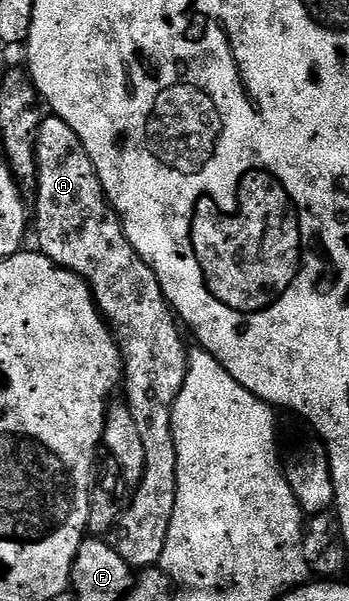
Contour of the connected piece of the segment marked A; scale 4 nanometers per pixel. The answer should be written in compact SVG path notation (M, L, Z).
M53 116L43 117L38 129L36 158L38 203L32 206L32 226L38 229L37 249L47 254L57 266L71 270L90 285L94 302L122 354L126 390L124 401L136 419L136 429L140 431L144 443L144 476L112 531L112 545L120 560L132 568L154 568L162 561L164 540L168 540L168 524L172 524L172 512L176 508L176 444L172 436L172 408L176 404L176 396L180 396L180 388L184 388L184 376L188 372L188 346L182 343L183 331L179 319L170 309L154 270L132 248L121 218L107 200L100 176L96 176L96 168L88 152L84 152L80 136L76 136L76 132L72 132L64 120Z

